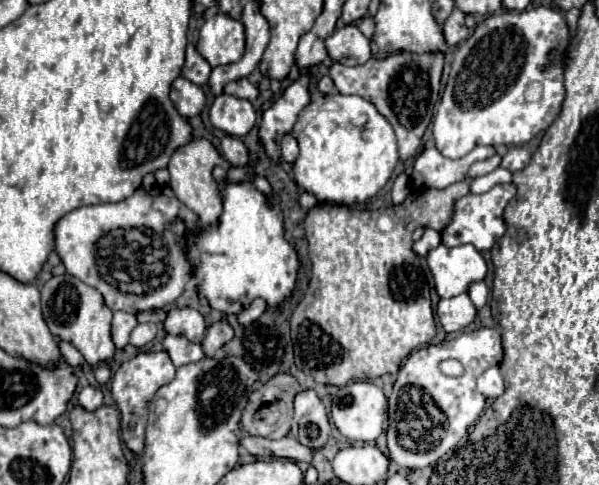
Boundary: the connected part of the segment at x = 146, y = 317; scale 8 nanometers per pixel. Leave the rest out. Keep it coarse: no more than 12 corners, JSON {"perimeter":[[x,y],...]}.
{"perimeter":[[164,310],[140,312],[138,322],[162,324],[166,314]]}

